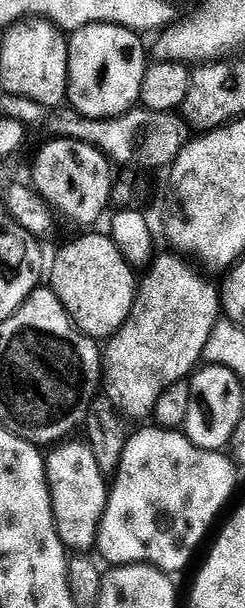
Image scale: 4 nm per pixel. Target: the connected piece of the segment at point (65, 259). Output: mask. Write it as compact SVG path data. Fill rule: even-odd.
M110 235L83 236L72 244L67 244L59 252L55 260L55 269L50 269L49 287L56 292L57 298L64 304L65 310L71 316L73 324L85 334L103 342L123 329L123 324L131 316L137 299L136 269L126 260L122 250L115 244Z

